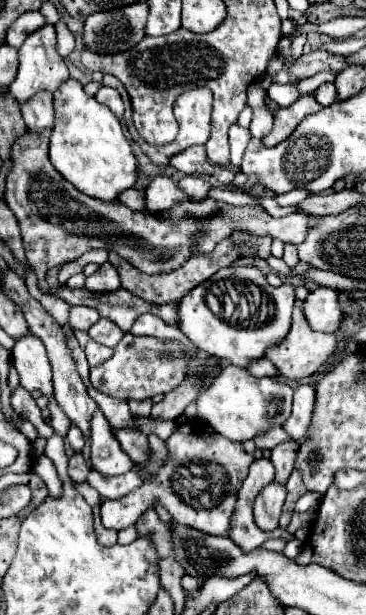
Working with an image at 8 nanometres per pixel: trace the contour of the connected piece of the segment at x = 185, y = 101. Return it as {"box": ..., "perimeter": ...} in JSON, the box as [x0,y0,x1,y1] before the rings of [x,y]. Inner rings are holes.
{"box":[102,74,212,168],"perimeter":[[[106,74],[104,80],[102,80],[102,84],[104,84],[104,86],[112,86],[112,88],[116,88],[116,90],[120,92],[120,96],[122,96],[122,100],[124,100],[124,106],[126,106],[124,122],[126,122],[126,126],[128,126],[128,132],[130,132],[132,140],[140,144],[142,152],[150,158],[150,162],[152,162],[154,166],[166,168],[166,166],[170,166],[170,158],[172,158],[174,154],[180,154],[182,150],[186,150],[186,148],[190,148],[190,146],[194,146],[194,144],[206,144],[206,140],[208,140],[208,136],[210,136],[210,112],[212,112],[212,92],[210,92],[210,90],[206,90],[206,88],[192,88],[192,90],[182,92],[182,94],[178,96],[178,100],[176,100],[176,118],[178,118],[178,124],[180,124],[180,136],[178,136],[174,142],[170,142],[170,144],[166,144],[166,146],[162,146],[162,148],[152,148],[152,146],[148,146],[148,144],[140,138],[140,134],[136,132],[136,128],[134,128],[134,124],[132,124],[132,104],[130,104],[130,96],[128,96],[126,88],[122,86],[122,82],[118,82],[118,78]]]}

